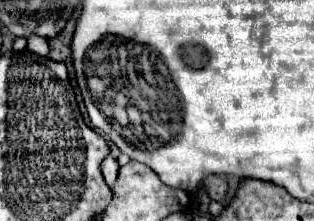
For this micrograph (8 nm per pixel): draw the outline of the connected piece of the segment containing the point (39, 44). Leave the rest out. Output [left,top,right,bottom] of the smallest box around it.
[28,36,50,56]

